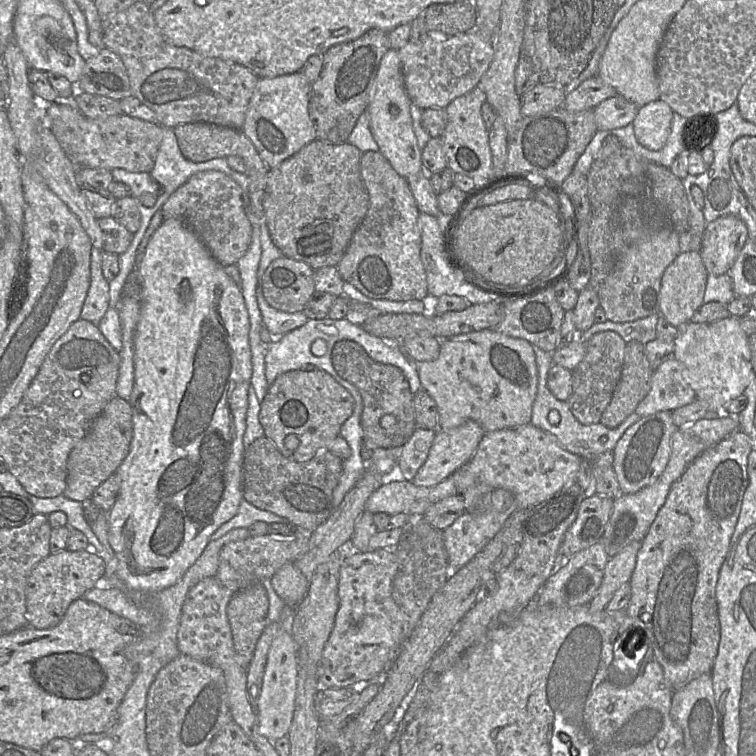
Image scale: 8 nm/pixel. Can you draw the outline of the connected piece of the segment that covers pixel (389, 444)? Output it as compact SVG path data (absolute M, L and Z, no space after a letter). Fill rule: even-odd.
M347 340L335 343L332 349L332 364L339 376L352 383L362 396L363 443L368 447L402 448L417 426L413 405L414 394L401 369L372 360L359 344ZM386 414L396 417L393 432L387 432L380 424L381 418Z

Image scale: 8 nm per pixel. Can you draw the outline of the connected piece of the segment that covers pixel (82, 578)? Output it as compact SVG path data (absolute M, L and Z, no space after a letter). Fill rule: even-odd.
M67 549L57 554L49 554L32 569L26 585L26 619L30 627L50 629L63 618L69 605L83 597L95 587L95 583L105 573L106 564L91 549L69 551Z

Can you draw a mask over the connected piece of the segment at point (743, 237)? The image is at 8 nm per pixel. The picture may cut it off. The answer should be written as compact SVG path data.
M734 215L722 216L707 223L699 253L708 274L730 273L748 239L746 224Z

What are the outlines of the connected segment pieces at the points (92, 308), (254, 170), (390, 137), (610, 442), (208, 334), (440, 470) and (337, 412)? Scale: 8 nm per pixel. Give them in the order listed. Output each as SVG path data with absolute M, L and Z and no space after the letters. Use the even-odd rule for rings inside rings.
M92 247L90 285L80 314L81 319L97 327L109 308L109 282L104 278L101 269L102 252L102 249Z
M205 122L184 123L177 125L173 130L181 153L190 161L204 162L215 158L227 158L232 155L241 157L246 164L246 174L249 178L251 208L257 216L264 216L263 196L269 168L242 130Z
M389 49L380 62L366 110L370 115L370 129L379 146L379 152L389 161L394 170L404 178L416 175L423 169L422 150L418 146L413 129L411 105L411 99L403 82L398 50Z
M533 346L533 350L538 369L538 385L537 394L532 405L530 424L553 434L563 448L585 460L591 460L605 452L614 451L618 440L625 433L627 428L642 417L632 413L616 428L608 428L601 422L591 425L581 424L572 414L567 401L561 401L555 398L547 387L548 372L553 365L553 352L546 352L536 346Z
M166 218L163 219L160 226L154 231L149 239L142 259L138 266L137 283L140 288L140 315L136 324L134 334L134 387L132 390L130 405L132 407L132 423L133 423L133 438L130 444L130 449L126 458L122 461L116 473L119 476L119 491L116 501L110 511L108 512L108 540L113 548L118 559L118 567L116 571L117 578L123 582L126 587L132 591L153 594L162 591L165 588L176 584L185 574L185 572L195 563L195 561L202 554L208 543L211 541L212 534L224 523L233 518L239 509L240 502L243 498L243 460L245 447L243 437L246 429L246 413L248 408L248 390L251 385L252 377L252 355L249 343L250 332L250 319L245 304L241 288L235 281L226 273L224 266L217 262L200 239L186 227L186 225L179 219Z
M474 420L449 430L437 430L427 459L412 483L421 487L441 483L472 458L484 435L484 429Z
M299 369L281 374L269 386L261 402L259 421L264 435L283 456L296 462L307 462L321 451L328 450L353 409L354 398L329 373L320 369ZM289 434L295 434L300 441L298 448L293 451L284 445L284 439Z

